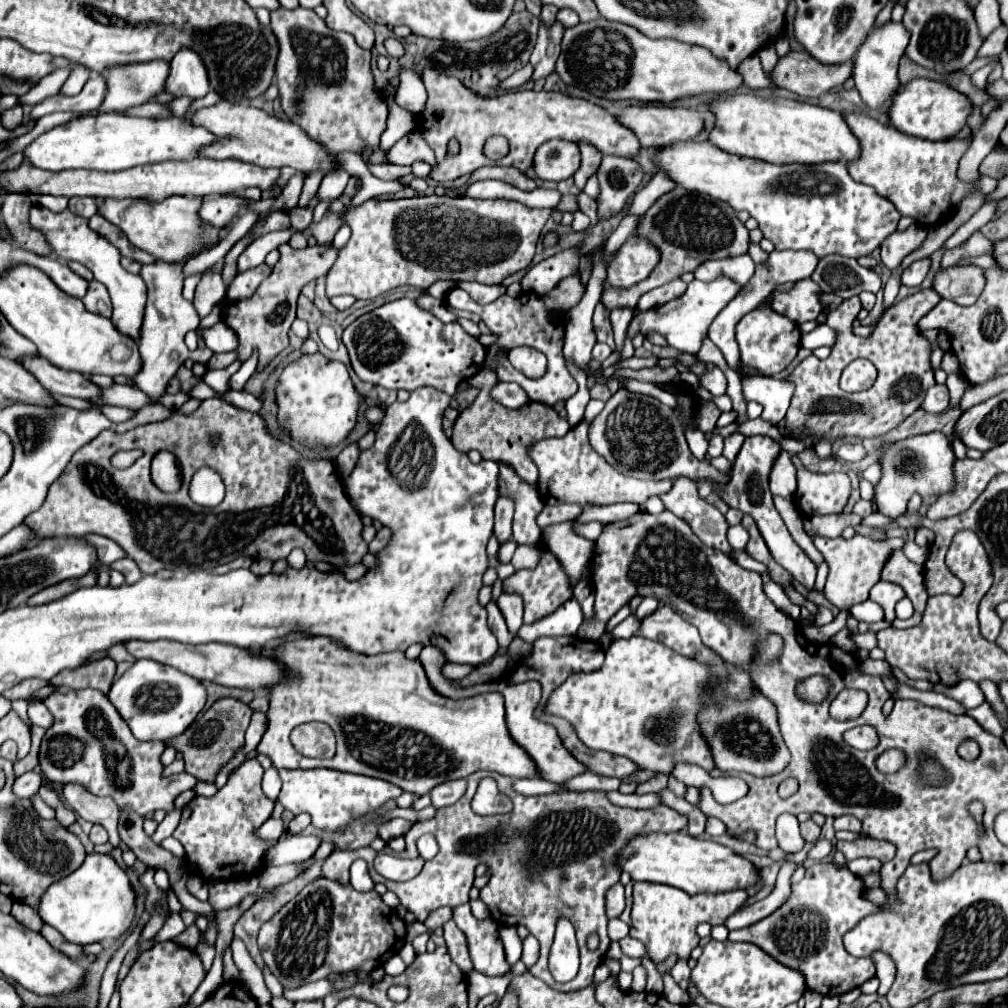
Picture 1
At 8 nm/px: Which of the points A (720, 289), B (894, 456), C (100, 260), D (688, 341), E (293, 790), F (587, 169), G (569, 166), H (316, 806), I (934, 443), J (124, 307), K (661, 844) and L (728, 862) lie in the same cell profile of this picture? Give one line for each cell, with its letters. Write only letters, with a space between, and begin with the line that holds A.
A D
B I
C J
E H
F
G
K L

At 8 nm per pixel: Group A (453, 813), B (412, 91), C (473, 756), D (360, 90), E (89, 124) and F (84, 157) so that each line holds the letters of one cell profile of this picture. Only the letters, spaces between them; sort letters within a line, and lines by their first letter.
A
B
C
D
E F

